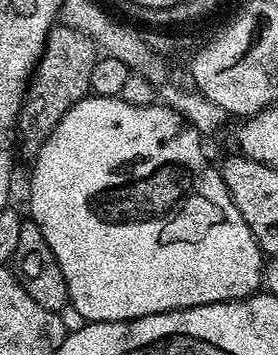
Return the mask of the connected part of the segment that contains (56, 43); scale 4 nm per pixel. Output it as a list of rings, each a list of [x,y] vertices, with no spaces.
[[[61,23],[50,29],[46,36],[46,49],[38,59],[38,67],[30,77],[30,83],[26,85],[26,96],[22,99],[22,109],[18,111],[16,132],[20,137],[21,147],[23,144],[30,154],[37,153],[60,118],[64,118],[64,114],[68,114],[68,110],[76,106],[76,102],[91,95],[90,83],[95,59],[96,46],[80,30]]]

